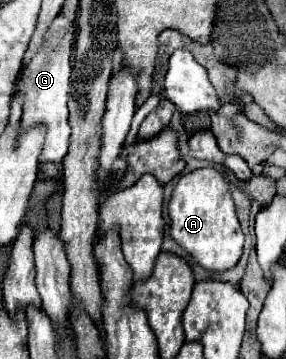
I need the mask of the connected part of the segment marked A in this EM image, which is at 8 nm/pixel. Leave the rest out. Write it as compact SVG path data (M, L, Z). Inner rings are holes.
M214 167L196 169L180 177L172 193L168 213L172 219L170 231L174 241L178 241L204 269L228 271L240 261L244 247L244 233L236 217L228 181Z

